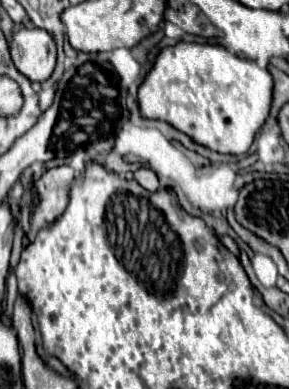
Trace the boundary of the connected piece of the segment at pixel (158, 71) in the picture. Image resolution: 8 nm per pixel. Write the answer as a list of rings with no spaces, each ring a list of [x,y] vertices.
[[[178,43],[160,51],[152,71],[138,89],[138,103],[142,117],[168,121],[178,131],[190,135],[196,143],[206,145],[218,153],[242,155],[250,149],[256,133],[264,125],[272,103],[272,75],[268,69],[258,67],[250,59],[232,55],[220,45],[198,45],[198,43]]]

